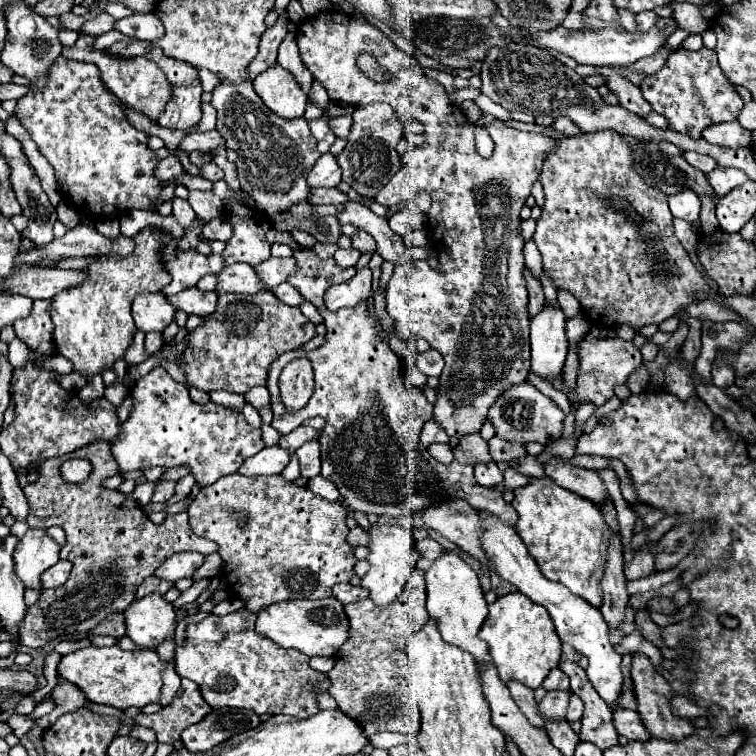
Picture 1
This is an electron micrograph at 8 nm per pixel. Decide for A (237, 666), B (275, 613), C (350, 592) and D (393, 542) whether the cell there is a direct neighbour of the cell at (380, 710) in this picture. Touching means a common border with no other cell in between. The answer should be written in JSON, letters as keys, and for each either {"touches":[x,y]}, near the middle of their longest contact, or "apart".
{"A":{"touches":[330,681]},"B":{"touches":[348,631]},"C":{"touches":[356,600]},"D":{"touches":[396,597]}}

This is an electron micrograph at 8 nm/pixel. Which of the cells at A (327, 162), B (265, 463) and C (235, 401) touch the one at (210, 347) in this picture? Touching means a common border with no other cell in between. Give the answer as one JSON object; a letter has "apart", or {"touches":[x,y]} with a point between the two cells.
{"A":"apart","B":"apart","C":{"touches":[228,391]}}

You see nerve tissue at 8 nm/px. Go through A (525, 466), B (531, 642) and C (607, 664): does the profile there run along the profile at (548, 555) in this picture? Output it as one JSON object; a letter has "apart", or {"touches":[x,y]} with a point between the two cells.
{"A":{"touches":[536,477]},"B":"apart","C":{"touches":[546,577]}}

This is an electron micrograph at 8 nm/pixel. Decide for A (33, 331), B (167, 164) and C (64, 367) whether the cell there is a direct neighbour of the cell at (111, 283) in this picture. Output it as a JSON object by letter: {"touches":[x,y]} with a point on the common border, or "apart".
{"A":{"touches":[52,324]},"B":"apart","C":{"touches":[68,360]}}

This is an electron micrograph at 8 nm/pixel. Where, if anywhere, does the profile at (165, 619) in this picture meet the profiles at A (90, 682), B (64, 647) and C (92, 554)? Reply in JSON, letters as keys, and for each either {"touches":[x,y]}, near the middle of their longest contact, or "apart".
{"A":{"touches":[147,648]},"B":"apart","C":{"touches":[128,605]}}

